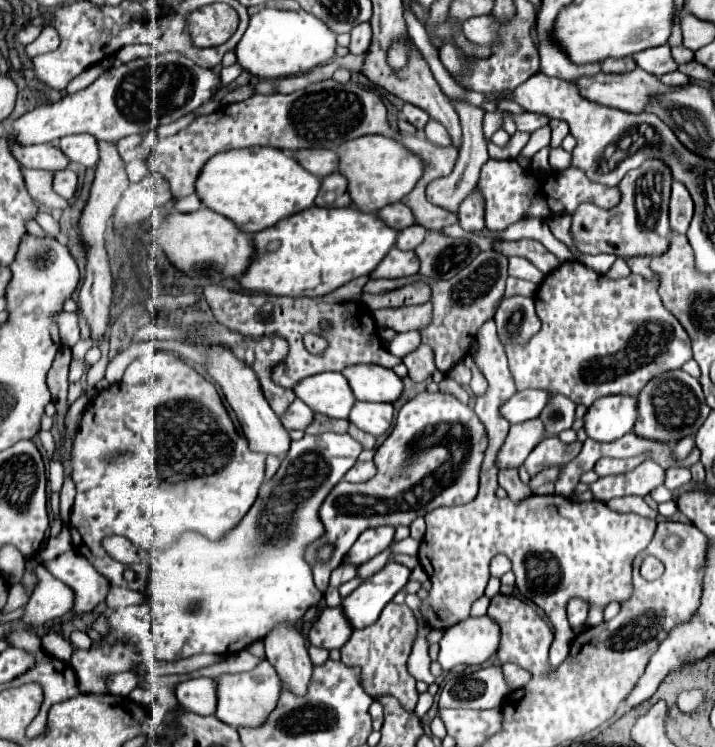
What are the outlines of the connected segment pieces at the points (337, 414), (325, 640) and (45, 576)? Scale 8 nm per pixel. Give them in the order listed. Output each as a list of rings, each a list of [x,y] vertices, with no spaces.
[[[326,372],[314,374],[314,378],[304,378],[298,382],[298,386],[294,386],[294,394],[314,412],[320,412],[328,418],[348,418],[356,400],[340,372]]]
[[[324,608],[308,632],[308,642],[318,648],[342,648],[352,634],[348,620],[340,608]]]
[[[38,566],[36,574],[40,582],[28,600],[26,614],[22,618],[22,622],[32,628],[64,616],[74,606],[74,592],[64,582],[58,582],[44,566]]]

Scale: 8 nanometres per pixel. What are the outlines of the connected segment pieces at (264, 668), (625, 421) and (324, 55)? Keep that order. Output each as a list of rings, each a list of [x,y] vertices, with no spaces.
[[[262,660],[254,670],[242,674],[224,674],[218,676],[218,708],[216,718],[234,726],[234,728],[258,728],[266,722],[266,714],[274,710],[280,696],[280,682],[274,666],[268,660]]]
[[[606,396],[598,398],[584,414],[584,430],[596,442],[614,442],[632,432],[636,420],[636,398]]]
[[[264,8],[250,18],[250,26],[236,46],[236,58],[242,70],[262,80],[280,80],[310,72],[312,68],[328,62],[336,52],[334,32],[316,16],[300,10],[286,12]]]

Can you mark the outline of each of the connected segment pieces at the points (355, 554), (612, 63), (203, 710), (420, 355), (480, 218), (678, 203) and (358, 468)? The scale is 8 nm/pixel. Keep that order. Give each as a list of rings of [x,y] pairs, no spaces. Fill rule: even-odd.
[[[380,526],[366,530],[350,548],[346,562],[350,564],[364,564],[372,560],[376,554],[386,550],[394,540],[394,528],[392,526]]]
[[[608,58],[604,64],[602,64],[602,72],[606,74],[624,74],[624,72],[630,72],[636,68],[636,62],[632,58]]]
[[[190,678],[186,682],[176,684],[174,694],[184,710],[202,716],[214,714],[214,706],[216,706],[214,678]]]
[[[422,344],[418,350],[408,354],[404,358],[404,364],[408,368],[408,376],[414,382],[428,380],[434,374],[434,370],[436,370],[436,366],[434,366],[434,352],[426,344]]]
[[[474,188],[474,194],[468,194],[462,206],[458,208],[460,226],[468,232],[482,230],[484,228],[484,202],[482,194],[478,194],[478,188]]]
[[[674,182],[670,198],[670,228],[678,234],[686,234],[692,214],[694,214],[694,202],[690,198],[690,192],[680,182]]]
[[[356,462],[356,464],[346,472],[346,480],[348,480],[348,482],[364,482],[364,480],[370,480],[374,474],[376,474],[374,462]]]

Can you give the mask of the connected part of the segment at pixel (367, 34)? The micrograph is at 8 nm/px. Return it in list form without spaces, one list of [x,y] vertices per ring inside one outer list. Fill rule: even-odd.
[[[370,22],[366,24],[358,24],[352,32],[350,32],[350,44],[348,44],[348,50],[350,54],[362,54],[368,46],[370,46],[370,38],[372,38],[372,28],[370,28]]]

